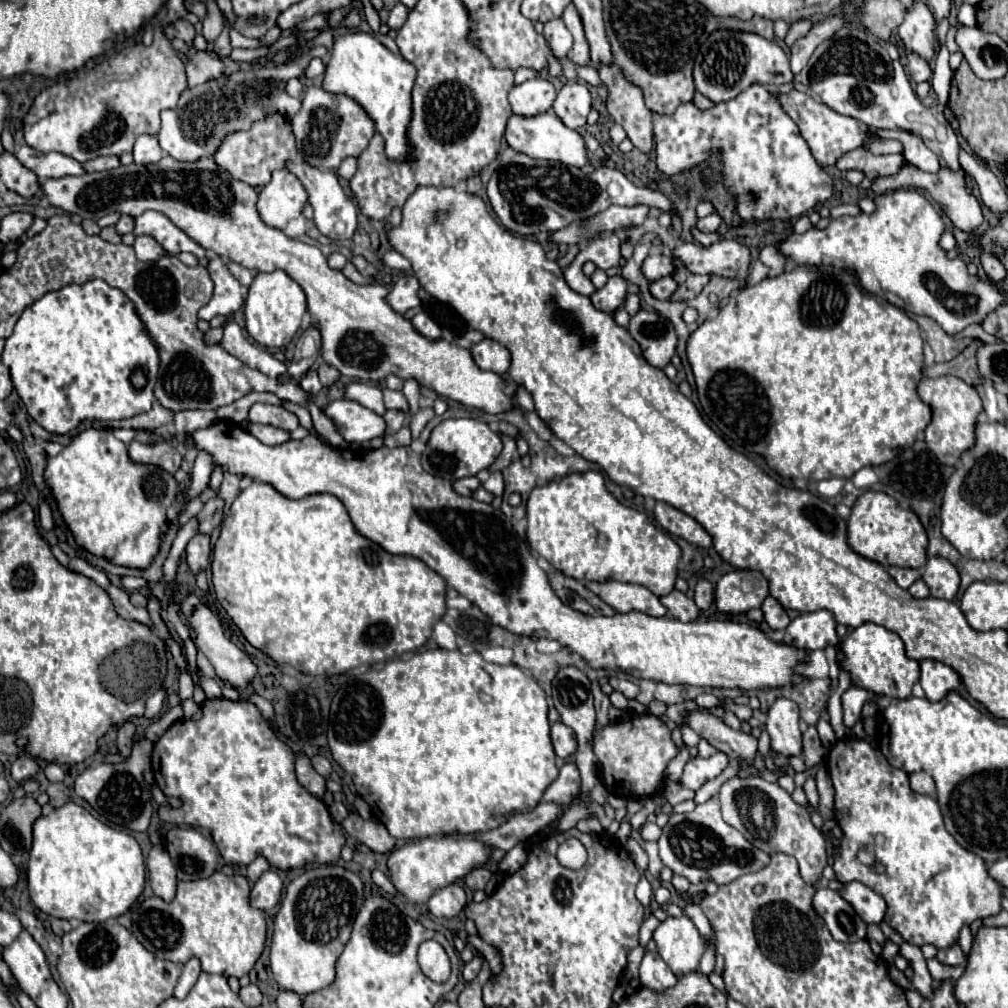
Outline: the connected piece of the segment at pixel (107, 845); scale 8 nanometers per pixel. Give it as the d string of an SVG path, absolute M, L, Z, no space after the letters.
M66 803L34 823L28 889L40 911L58 919L102 923L124 915L144 891L144 883L142 849L127 830L109 827L76 803Z

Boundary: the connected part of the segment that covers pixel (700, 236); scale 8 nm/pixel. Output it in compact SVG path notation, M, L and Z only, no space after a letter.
M690 227L690 231L692 231L692 237L694 237L698 243L702 243L704 247L708 247L708 245L712 245L712 243L716 243L716 241L722 239L718 233L700 233L696 227Z

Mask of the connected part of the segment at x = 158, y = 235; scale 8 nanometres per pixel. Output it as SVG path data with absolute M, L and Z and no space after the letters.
M146 211L140 217L136 217L136 229L134 235L152 235L170 255L188 251L200 257L206 257L208 251L202 249L194 239L190 239L186 233L182 233L168 217L164 217L158 211Z

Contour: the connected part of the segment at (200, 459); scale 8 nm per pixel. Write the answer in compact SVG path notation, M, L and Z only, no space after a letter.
M198 451L198 457L196 457L194 469L192 469L192 483L190 483L190 489L188 489L190 499L200 495L208 487L212 471L214 471L212 455L208 451Z

